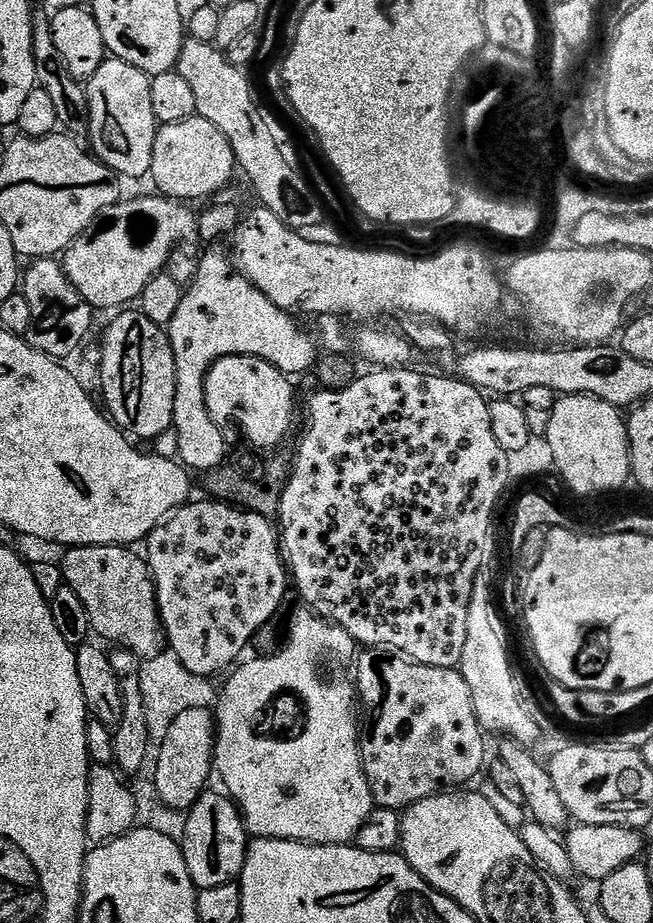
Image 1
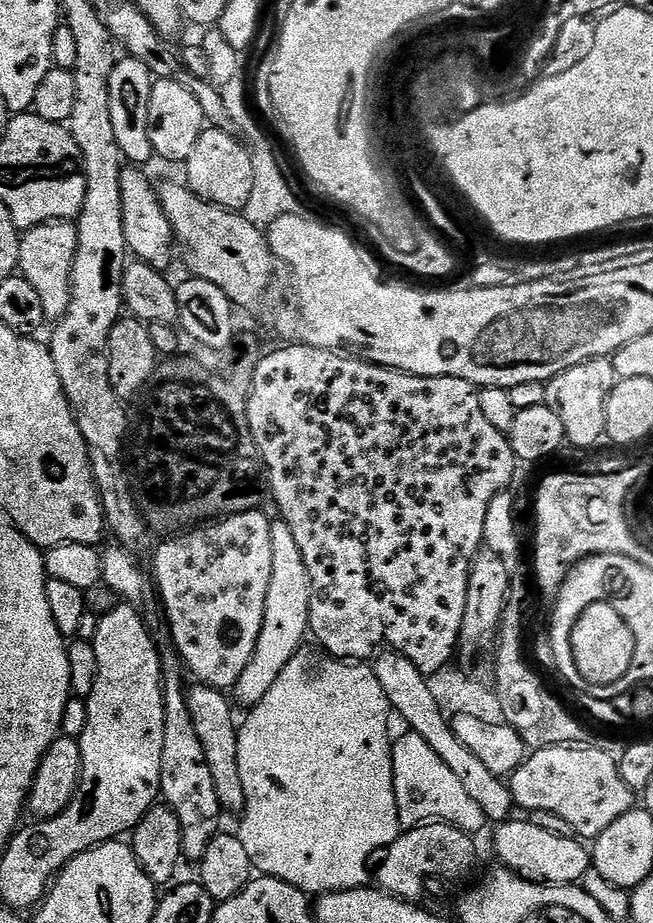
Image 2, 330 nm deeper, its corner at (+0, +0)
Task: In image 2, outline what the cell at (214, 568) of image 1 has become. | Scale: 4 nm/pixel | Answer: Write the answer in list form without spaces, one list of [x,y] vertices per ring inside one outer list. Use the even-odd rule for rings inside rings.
[[[239,512],[161,539],[152,556],[170,639],[185,669],[209,688],[228,690],[238,682],[262,630],[272,561],[272,524],[262,513]]]

